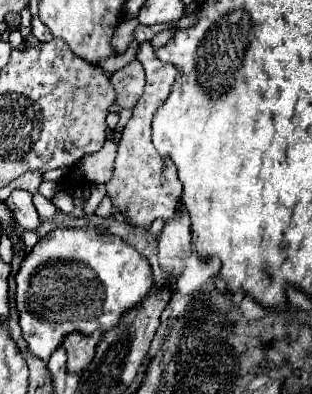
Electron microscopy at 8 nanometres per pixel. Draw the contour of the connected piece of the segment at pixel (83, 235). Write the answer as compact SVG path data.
M72 227L54 229L26 253L20 271L16 273L16 309L20 315L20 329L28 343L28 349L48 361L52 351L62 343L66 333L82 331L92 333L100 329L110 331L114 323L122 317L122 311L136 307L150 291L154 291L152 269L146 257L142 257L134 247L124 243L120 237L110 233L100 233L96 227Z

